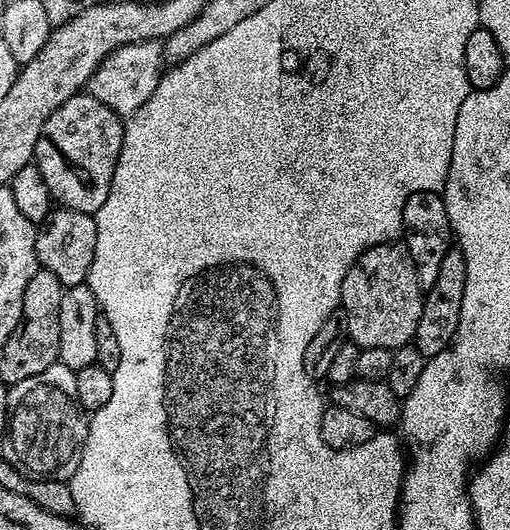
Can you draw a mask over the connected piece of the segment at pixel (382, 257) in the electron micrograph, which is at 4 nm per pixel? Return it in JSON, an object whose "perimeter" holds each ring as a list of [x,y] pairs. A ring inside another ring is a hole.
{"perimeter":[[[392,242],[390,244],[378,244],[372,248],[366,248],[353,262],[353,266],[345,274],[345,282],[341,286],[341,311],[347,317],[347,335],[350,343],[357,345],[361,350],[364,348],[403,348],[406,344],[412,343],[415,339],[415,331],[417,330],[417,322],[421,318],[421,310],[423,309],[423,297],[425,290],[419,284],[417,278],[417,270],[415,269],[415,259],[409,254],[406,244],[402,242]]]}

